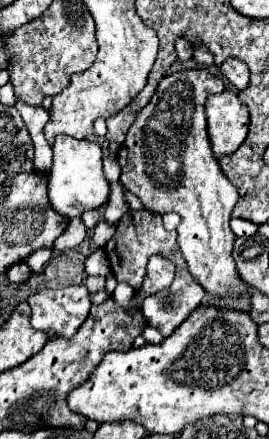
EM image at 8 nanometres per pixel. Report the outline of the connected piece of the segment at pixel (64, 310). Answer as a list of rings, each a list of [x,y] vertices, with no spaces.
[[[83,285],[65,287],[65,289],[41,289],[35,295],[31,295],[27,303],[31,307],[31,325],[35,329],[47,331],[49,335],[55,335],[55,337],[67,337],[67,339],[75,335],[75,331],[87,319],[89,307],[91,307],[89,291]]]

